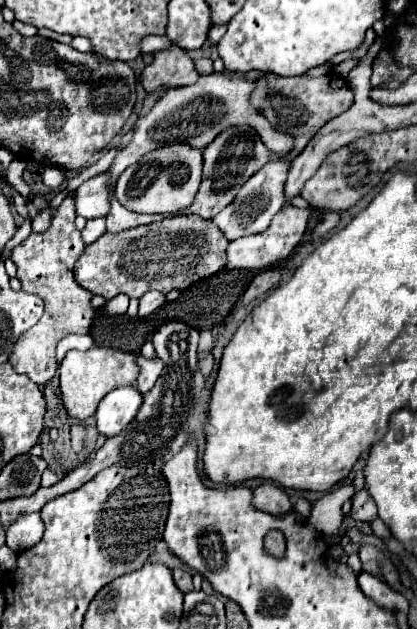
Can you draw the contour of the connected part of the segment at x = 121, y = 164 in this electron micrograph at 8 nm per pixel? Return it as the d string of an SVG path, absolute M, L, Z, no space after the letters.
M213 73L207 77L199 77L195 85L183 87L183 89L169 89L151 109L149 115L137 121L135 135L131 143L117 153L111 173L111 183L117 181L117 177L137 161L137 157L143 157L145 153L173 145L173 143L187 143L193 149L205 149L219 133L223 133L229 127L235 125L249 125L253 127L263 139L265 145L275 153L287 153L291 149L291 137L271 129L271 125L265 121L265 117L251 105L251 93L255 89L255 83L243 79L243 77L227 77L223 73Z

